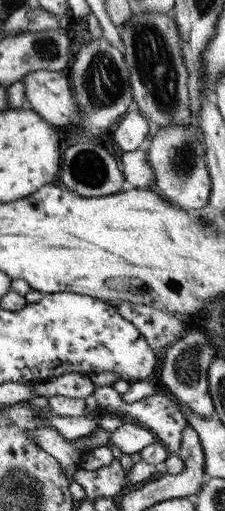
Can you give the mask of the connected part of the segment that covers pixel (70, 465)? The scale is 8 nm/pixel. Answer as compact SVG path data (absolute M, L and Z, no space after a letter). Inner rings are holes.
M48 425L43 429L31 429L26 434L41 450L52 455L60 463L63 474L70 480L74 471L79 468L83 453L108 443L107 435L98 427L85 438L75 440L63 439Z

